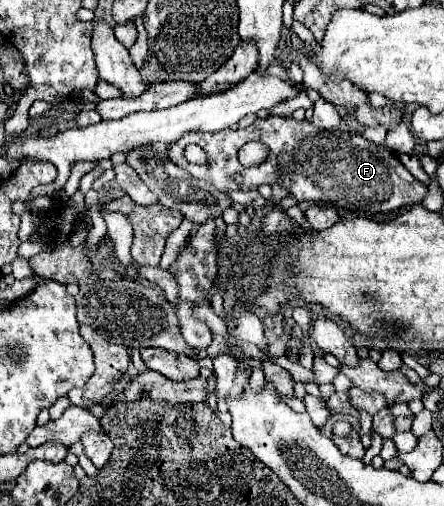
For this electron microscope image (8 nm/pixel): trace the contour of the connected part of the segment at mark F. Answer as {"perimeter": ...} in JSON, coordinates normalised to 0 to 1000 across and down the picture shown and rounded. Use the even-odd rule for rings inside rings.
{"perimeter":[[[633,229],[579,237],[574,245],[547,257],[534,253],[498,261],[426,261],[381,292],[381,316],[417,332],[430,348],[471,360],[493,379],[525,379],[534,364],[525,368],[520,348],[538,340],[552,356],[552,368],[637,360],[669,399],[705,395],[736,407],[777,411],[786,419],[809,419],[822,427],[872,423],[926,403],[948,403],[962,387],[962,368],[939,360],[899,320],[899,312],[890,312],[867,292],[845,289],[827,273],[795,269],[773,257],[718,257],[705,253],[696,237],[664,241],[655,233]],[[561,277],[592,281],[606,292],[606,308],[583,328],[552,332],[543,328],[534,304],[543,289]],[[426,281],[448,285],[466,300],[466,328],[426,324],[417,316],[412,296]]]}

